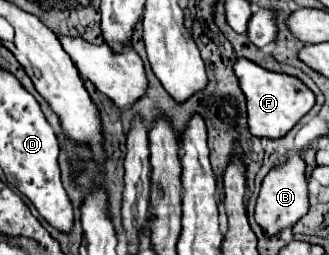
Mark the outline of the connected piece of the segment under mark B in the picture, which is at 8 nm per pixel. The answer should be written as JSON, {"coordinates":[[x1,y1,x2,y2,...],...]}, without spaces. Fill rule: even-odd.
{"coordinates":[[297,155,279,167,271,169,269,175,263,179,261,193,257,199,257,209,255,209,255,221,263,229,267,237,275,237,285,229,291,229,309,209,309,191,307,191,307,181,305,181,305,163]]}

